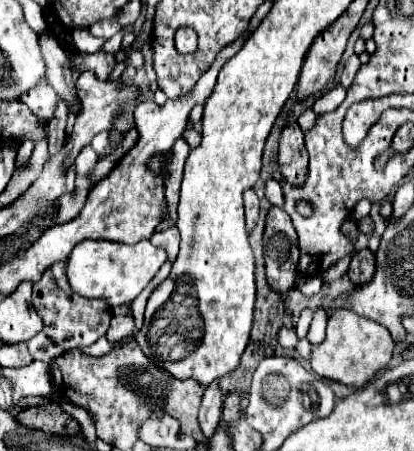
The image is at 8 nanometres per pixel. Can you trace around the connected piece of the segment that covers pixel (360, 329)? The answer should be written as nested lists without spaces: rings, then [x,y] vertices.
[[[335,309],[331,313],[329,325],[327,325],[327,335],[325,335],[323,343],[313,345],[311,365],[317,375],[341,381],[345,385],[361,387],[369,379],[373,379],[379,371],[389,367],[393,347],[395,347],[395,341],[391,339],[391,333],[383,325],[379,325],[367,317],[361,317],[355,311]]]

